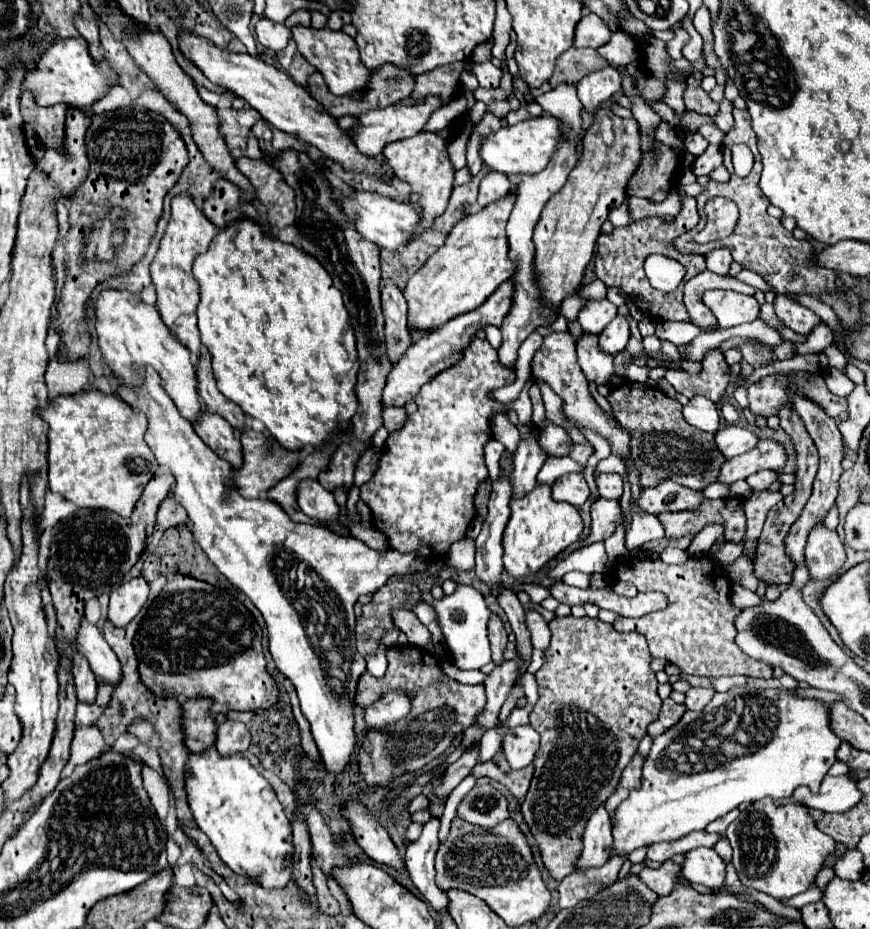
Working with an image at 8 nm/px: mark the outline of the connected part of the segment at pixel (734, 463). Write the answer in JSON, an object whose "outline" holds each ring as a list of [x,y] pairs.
{"outline":[[[763,438],[763,440],[759,440],[759,446],[755,446],[751,452],[727,460],[719,474],[719,482],[733,484],[737,480],[745,480],[747,476],[751,476],[759,470],[765,470],[765,468],[779,470],[785,464],[787,464],[785,446],[771,438]]]}

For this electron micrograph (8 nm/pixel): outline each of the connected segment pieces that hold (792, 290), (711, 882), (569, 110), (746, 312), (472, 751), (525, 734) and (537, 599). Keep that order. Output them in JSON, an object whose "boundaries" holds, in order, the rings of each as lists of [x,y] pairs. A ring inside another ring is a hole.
{"boundaries":[[[[735,110],[733,118],[735,118],[735,128],[727,134],[727,142],[723,142],[723,154],[725,154],[723,164],[731,172],[731,180],[727,184],[709,182],[705,192],[697,198],[697,204],[705,206],[705,200],[709,200],[711,196],[723,196],[723,198],[733,200],[739,206],[739,222],[735,226],[735,232],[729,238],[717,240],[717,242],[707,242],[707,244],[695,244],[693,242],[693,244],[687,244],[687,246],[681,246],[681,244],[675,244],[675,246],[679,250],[689,248],[689,250],[683,250],[683,252],[697,252],[697,254],[703,254],[703,256],[707,252],[715,250],[715,248],[729,248],[735,262],[739,262],[743,268],[749,268],[749,270],[757,272],[759,276],[763,276],[765,282],[769,284],[769,288],[775,292],[773,306],[775,306],[775,314],[777,314],[779,322],[783,326],[791,328],[795,334],[809,336],[813,332],[813,328],[821,324],[821,318],[813,310],[791,300],[789,294],[809,294],[809,296],[815,296],[815,298],[821,296],[821,294],[837,296],[837,286],[835,286],[837,274],[833,270],[827,270],[827,268],[821,268],[821,266],[815,264],[815,248],[811,246],[809,240],[797,240],[791,232],[787,232],[783,228],[783,224],[779,220],[775,220],[767,214],[769,200],[759,188],[761,158],[759,158],[759,152],[757,152],[757,138],[753,134],[749,114],[747,114],[747,110]],[[733,144],[747,144],[751,148],[751,152],[755,154],[755,168],[745,178],[739,178],[733,172],[733,164],[731,164],[731,146]]],[[[699,848],[685,854],[683,874],[693,884],[721,888],[725,882],[725,862],[713,848]]],[[[557,86],[551,92],[537,98],[543,110],[561,122],[567,122],[575,130],[575,140],[581,136],[581,100],[577,98],[575,86]]],[[[709,290],[703,294],[703,302],[715,314],[719,328],[731,328],[759,318],[759,302],[735,290]]],[[[479,744],[469,746],[469,748],[467,748],[467,752],[465,752],[457,762],[453,762],[453,764],[447,768],[443,784],[435,790],[435,794],[437,794],[437,796],[441,796],[441,798],[443,798],[443,796],[449,796],[449,794],[451,794],[451,790],[459,784],[459,778],[465,778],[465,776],[471,772],[471,768],[479,762],[479,750]]],[[[531,724],[511,728],[503,740],[505,758],[513,770],[531,764],[537,748],[539,748],[539,732]]],[[[514,584],[509,588],[513,592],[517,593],[521,590],[527,592],[531,601],[540,604],[544,599],[550,596],[549,590],[536,584]]]]}

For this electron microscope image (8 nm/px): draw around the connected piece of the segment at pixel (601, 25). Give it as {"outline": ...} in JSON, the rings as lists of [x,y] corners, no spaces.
{"outline":[[[593,12],[579,20],[575,30],[575,46],[577,48],[601,48],[611,38],[609,26]]]}

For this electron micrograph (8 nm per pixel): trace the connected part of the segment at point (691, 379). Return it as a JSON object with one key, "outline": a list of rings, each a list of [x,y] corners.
{"outline":[[[711,348],[705,352],[701,360],[703,370],[699,374],[687,374],[679,370],[679,374],[667,374],[669,384],[683,396],[705,396],[711,402],[719,402],[729,386],[729,364],[719,348]]]}

